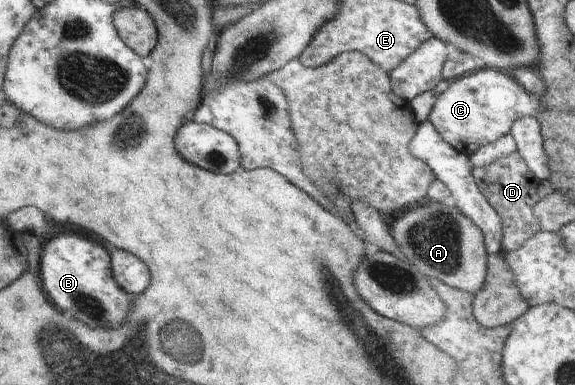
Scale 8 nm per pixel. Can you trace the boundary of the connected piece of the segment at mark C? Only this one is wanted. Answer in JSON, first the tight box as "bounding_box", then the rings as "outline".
{"bounding_box":[427,68,540,157],"outline":[[[482,68],[461,76],[439,94],[427,120],[445,143],[469,157],[480,147],[509,134],[518,119],[527,116],[535,118],[540,109],[538,99],[526,92],[509,73]]]}

